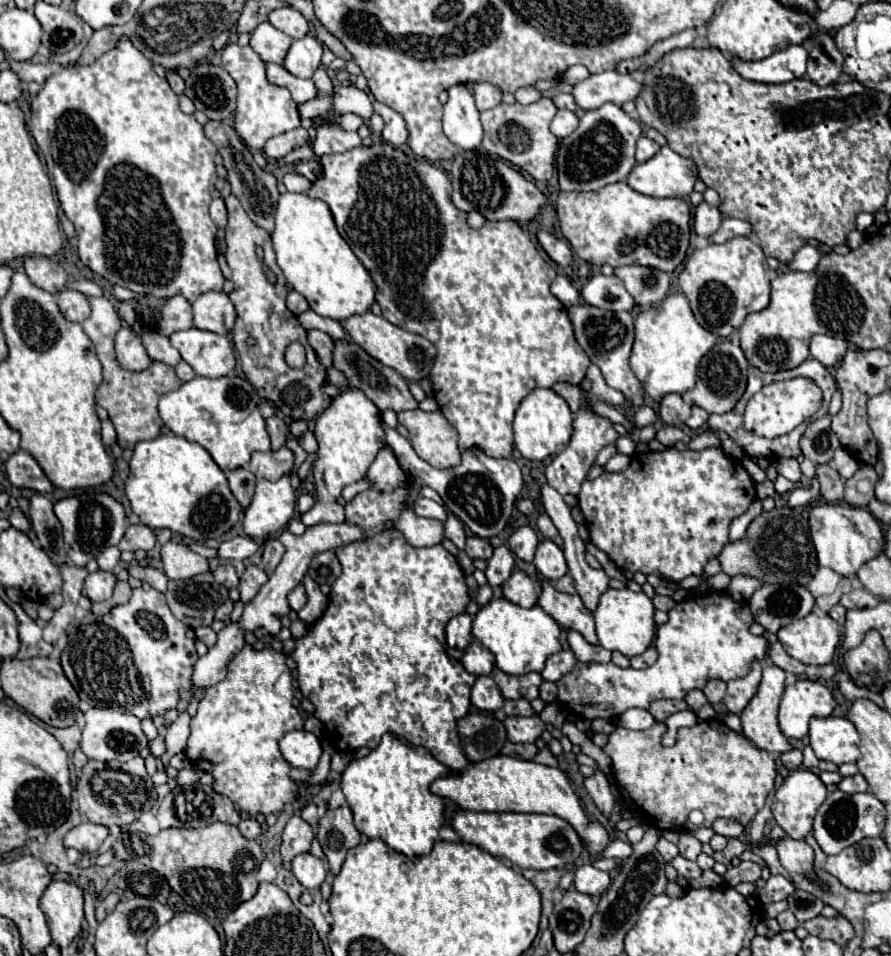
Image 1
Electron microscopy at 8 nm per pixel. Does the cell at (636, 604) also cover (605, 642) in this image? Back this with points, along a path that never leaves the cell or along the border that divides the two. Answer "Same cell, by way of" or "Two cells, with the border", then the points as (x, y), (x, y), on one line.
Same cell, by way of (632, 614)

